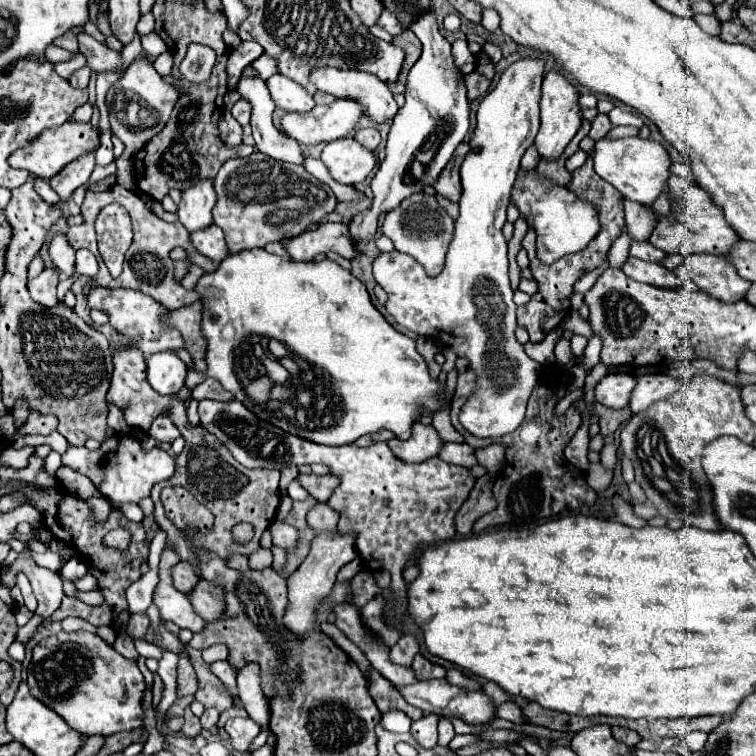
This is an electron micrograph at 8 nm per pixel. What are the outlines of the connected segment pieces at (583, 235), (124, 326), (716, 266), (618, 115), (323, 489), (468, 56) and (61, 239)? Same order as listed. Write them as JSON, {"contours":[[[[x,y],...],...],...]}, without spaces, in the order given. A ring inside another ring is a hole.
{"contours":[[[[529,171],[527,175],[519,173],[511,201],[519,207],[519,213],[527,219],[527,223],[537,231],[537,259],[541,259],[541,263],[549,265],[563,255],[581,251],[597,235],[599,223],[593,205],[581,203],[567,187],[557,187],[551,181],[543,181],[535,175],[535,171]]],[[[93,287],[87,293],[87,305],[89,309],[99,309],[109,315],[109,323],[115,327],[117,333],[133,339],[133,345],[141,349],[145,357],[157,353],[157,351],[169,351],[169,349],[181,349],[183,339],[173,331],[171,327],[165,327],[159,319],[167,309],[163,309],[157,301],[149,299],[147,295],[141,295],[139,291],[133,289],[107,289],[107,287]]],[[[697,253],[689,255],[677,269],[675,275],[679,279],[691,279],[703,293],[719,299],[719,301],[741,301],[749,291],[751,283],[741,279],[729,263],[725,263],[719,255]]],[[[615,107],[615,109],[609,111],[609,121],[611,121],[613,127],[615,125],[643,125],[641,117],[633,115],[633,113],[627,113],[627,111],[619,109],[619,107]]],[[[299,473],[297,475],[297,481],[303,489],[307,489],[317,501],[327,501],[329,495],[333,493],[333,489],[337,487],[339,479],[333,477],[333,475],[325,475],[325,477],[317,477],[317,475],[303,475]]],[[[453,41],[453,57],[457,67],[467,75],[475,71],[475,55],[469,51],[467,41]]],[[[63,233],[53,235],[53,239],[49,243],[49,257],[51,257],[55,269],[59,269],[67,277],[73,275],[73,271],[75,271],[75,249],[71,247],[67,235],[63,235]]]]}

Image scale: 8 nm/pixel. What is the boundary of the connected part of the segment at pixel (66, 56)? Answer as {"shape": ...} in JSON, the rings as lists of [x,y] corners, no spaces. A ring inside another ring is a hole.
{"shape":[[[54,44],[48,45],[44,51],[45,59],[53,63],[68,61],[73,56],[74,53],[62,49]]]}

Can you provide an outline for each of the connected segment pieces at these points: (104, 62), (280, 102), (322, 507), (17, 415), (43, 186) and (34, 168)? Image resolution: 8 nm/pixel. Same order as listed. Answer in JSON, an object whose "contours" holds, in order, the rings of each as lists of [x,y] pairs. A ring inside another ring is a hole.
{"contours":[[[[79,33],[77,41],[79,41],[79,51],[87,57],[87,65],[91,69],[95,69],[95,71],[109,71],[109,69],[117,69],[119,67],[121,53],[111,51],[107,45],[95,41],[87,33]]],[[[277,73],[277,75],[269,77],[265,83],[267,83],[267,89],[269,89],[275,105],[285,113],[309,111],[315,105],[313,97],[307,95],[299,83],[293,83],[293,79],[289,79],[285,75]]],[[[317,503],[307,515],[307,523],[315,533],[337,531],[337,521],[339,521],[339,515],[327,503]]],[[[17,403],[17,407],[13,407],[11,415],[13,415],[13,419],[15,419],[15,429],[21,431],[21,425],[23,425],[25,419],[29,417],[29,409],[25,407],[25,403]]],[[[33,179],[33,187],[37,189],[37,193],[47,201],[47,203],[51,203],[51,205],[55,205],[55,203],[59,203],[59,195],[55,195],[55,191],[49,187],[49,183],[47,181],[41,181],[41,179]]],[[[63,123],[61,127],[43,131],[31,145],[17,149],[9,157],[9,165],[35,173],[41,179],[51,179],[71,161],[75,161],[91,151],[97,151],[97,149],[99,149],[99,129],[95,129],[91,123]]]]}

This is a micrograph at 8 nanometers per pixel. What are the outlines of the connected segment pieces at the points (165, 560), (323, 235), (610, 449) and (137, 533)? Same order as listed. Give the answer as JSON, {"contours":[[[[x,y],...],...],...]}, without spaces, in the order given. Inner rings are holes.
{"contours":[[[[171,549],[163,551],[161,563],[159,563],[159,583],[153,593],[153,603],[157,605],[163,621],[173,621],[181,629],[187,627],[193,633],[197,633],[197,631],[201,631],[203,619],[193,611],[187,595],[177,591],[169,579],[169,569],[177,561],[179,561],[179,557]]],[[[323,223],[317,229],[307,229],[297,237],[283,239],[281,243],[295,261],[311,261],[315,255],[329,251],[335,251],[345,259],[353,259],[357,255],[345,223]]],[[[605,445],[601,449],[601,463],[603,467],[607,469],[615,469],[615,463],[617,463],[617,447],[615,445]]],[[[25,491],[25,495],[31,499],[31,503],[43,513],[43,519],[45,519],[45,525],[47,529],[53,533],[55,539],[67,543],[67,545],[73,545],[79,555],[89,563],[89,573],[93,573],[99,581],[99,589],[103,591],[105,595],[105,605],[101,607],[91,607],[91,605],[83,605],[83,601],[75,601],[75,599],[63,599],[61,607],[57,613],[51,615],[53,621],[61,621],[65,617],[81,617],[93,625],[113,625],[119,611],[127,609],[127,601],[125,601],[125,587],[129,587],[133,581],[137,581],[141,577],[141,571],[139,571],[139,565],[141,561],[147,557],[147,545],[145,545],[145,531],[141,527],[141,523],[133,523],[129,521],[119,509],[113,509],[107,523],[103,525],[97,525],[93,521],[93,517],[87,513],[87,503],[79,497],[69,497],[69,495],[59,495],[57,503],[55,503],[55,493],[49,491],[49,495],[37,495],[37,493],[31,493],[31,491]],[[117,527],[123,527],[131,533],[131,543],[125,551],[119,551],[119,549],[111,549],[111,547],[105,547],[103,545],[103,537],[105,533],[109,533],[111,529],[117,529]]]]}

